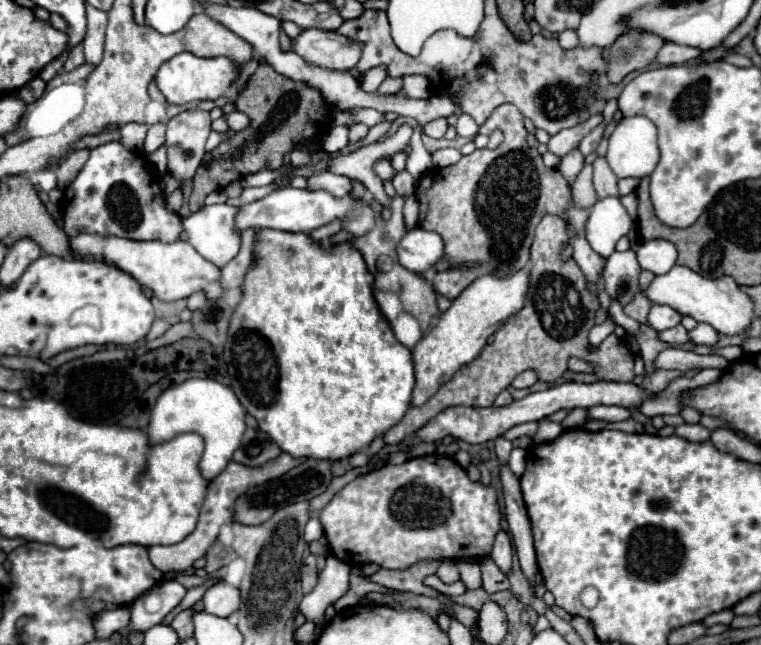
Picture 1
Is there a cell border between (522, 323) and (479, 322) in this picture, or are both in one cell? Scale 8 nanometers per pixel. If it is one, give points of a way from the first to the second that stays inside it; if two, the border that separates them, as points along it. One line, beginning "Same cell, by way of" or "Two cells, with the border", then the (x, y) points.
Two cells, with the border (472, 361), (477, 358), (483, 346), (488, 344), (488, 341), (501, 329), (501, 326), (523, 310), (530, 285)

